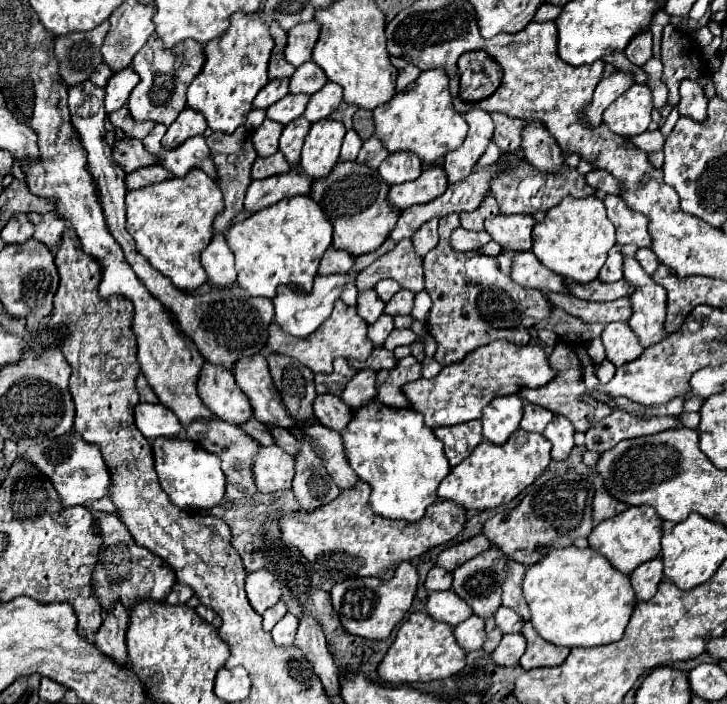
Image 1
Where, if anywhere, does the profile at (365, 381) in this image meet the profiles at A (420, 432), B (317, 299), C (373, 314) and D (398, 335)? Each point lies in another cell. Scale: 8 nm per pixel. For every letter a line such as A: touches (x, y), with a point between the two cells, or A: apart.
A: touches (350, 406)
B: apart
C: apart
D: apart

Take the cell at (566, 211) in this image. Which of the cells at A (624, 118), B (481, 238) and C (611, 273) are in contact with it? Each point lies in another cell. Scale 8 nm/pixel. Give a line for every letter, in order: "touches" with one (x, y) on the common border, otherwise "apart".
A: apart
B: apart
C: touches (605, 260)

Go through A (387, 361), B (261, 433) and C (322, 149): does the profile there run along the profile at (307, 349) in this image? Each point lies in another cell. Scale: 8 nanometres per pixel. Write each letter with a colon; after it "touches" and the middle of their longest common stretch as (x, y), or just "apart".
A: touches (361, 360)
B: apart
C: apart

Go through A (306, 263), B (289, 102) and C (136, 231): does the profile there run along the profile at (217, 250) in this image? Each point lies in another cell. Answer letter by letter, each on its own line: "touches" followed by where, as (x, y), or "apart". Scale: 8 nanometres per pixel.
A: touches (233, 258)
B: apart
C: touches (200, 255)

